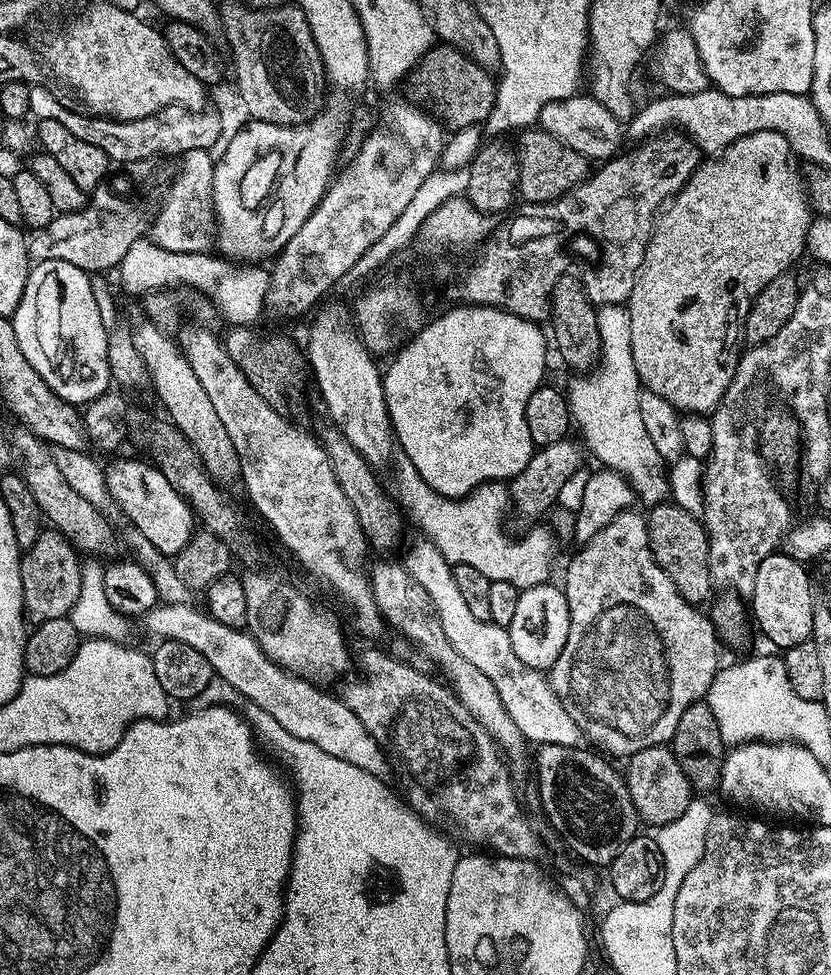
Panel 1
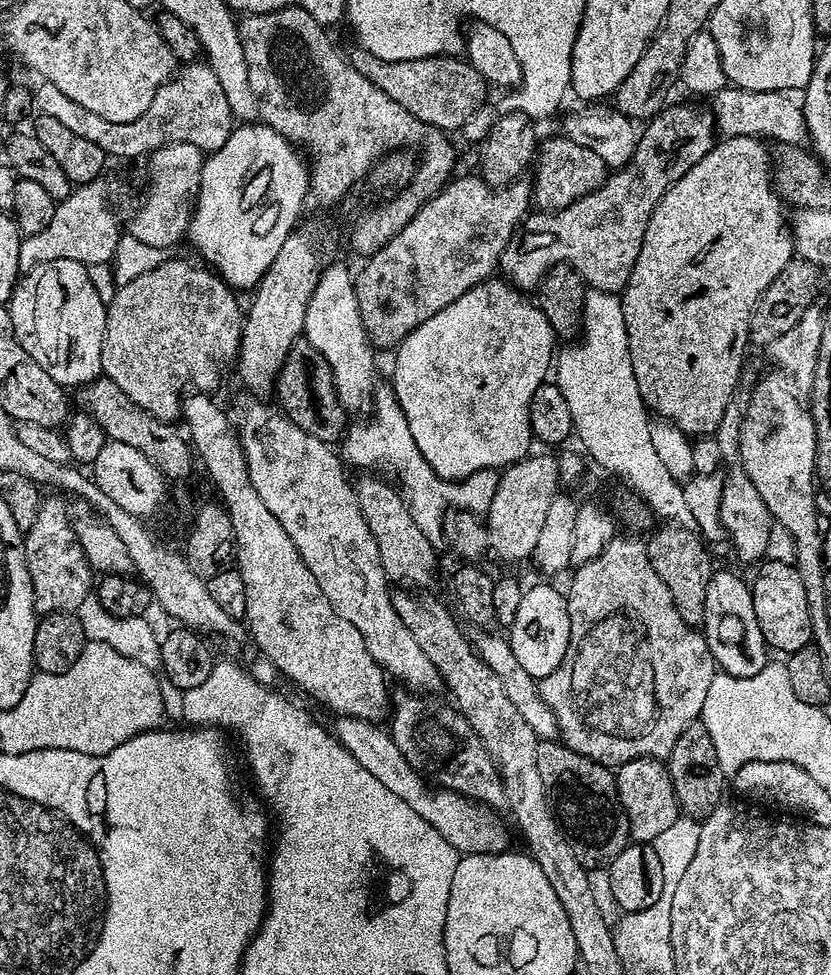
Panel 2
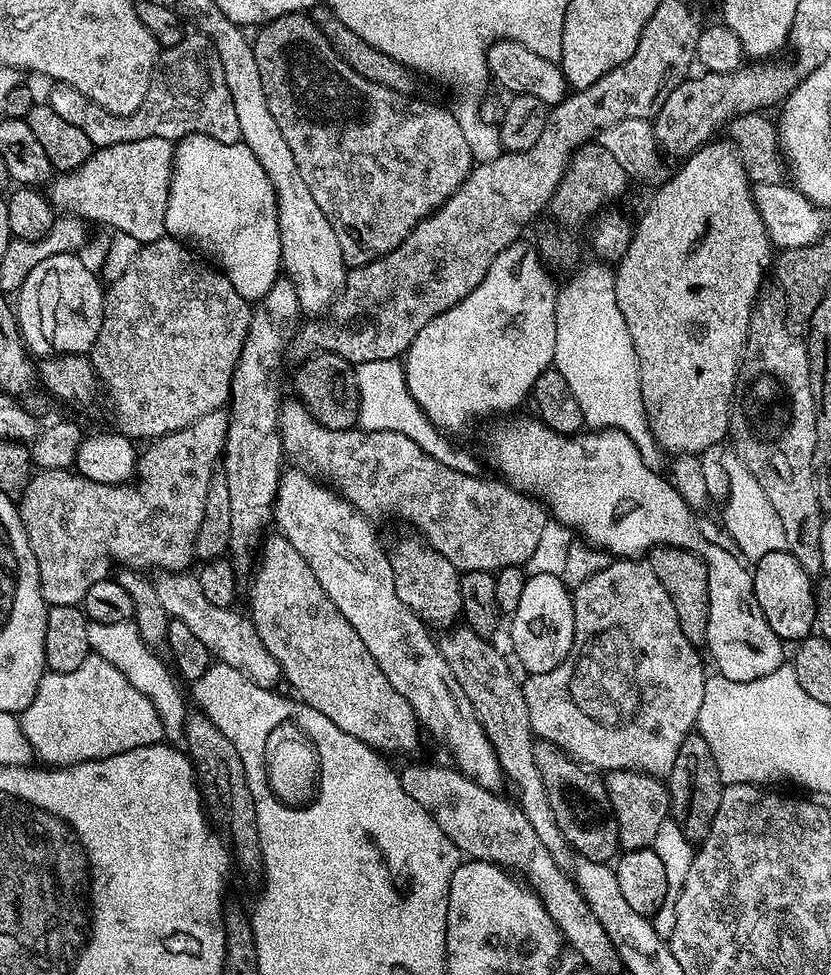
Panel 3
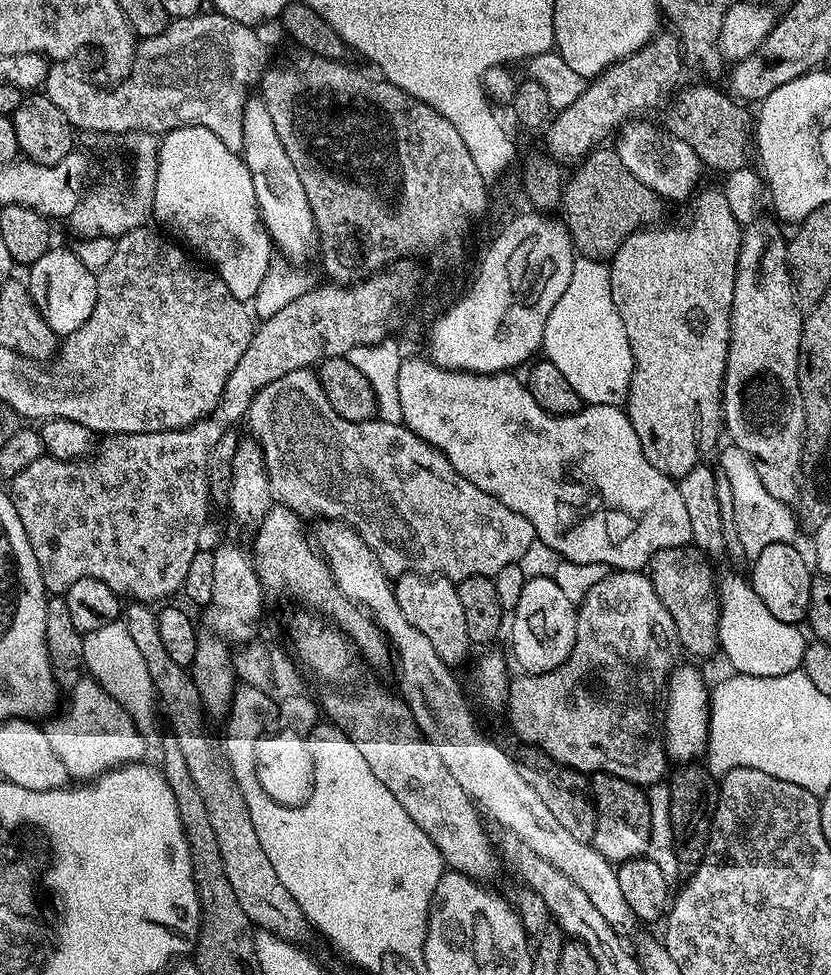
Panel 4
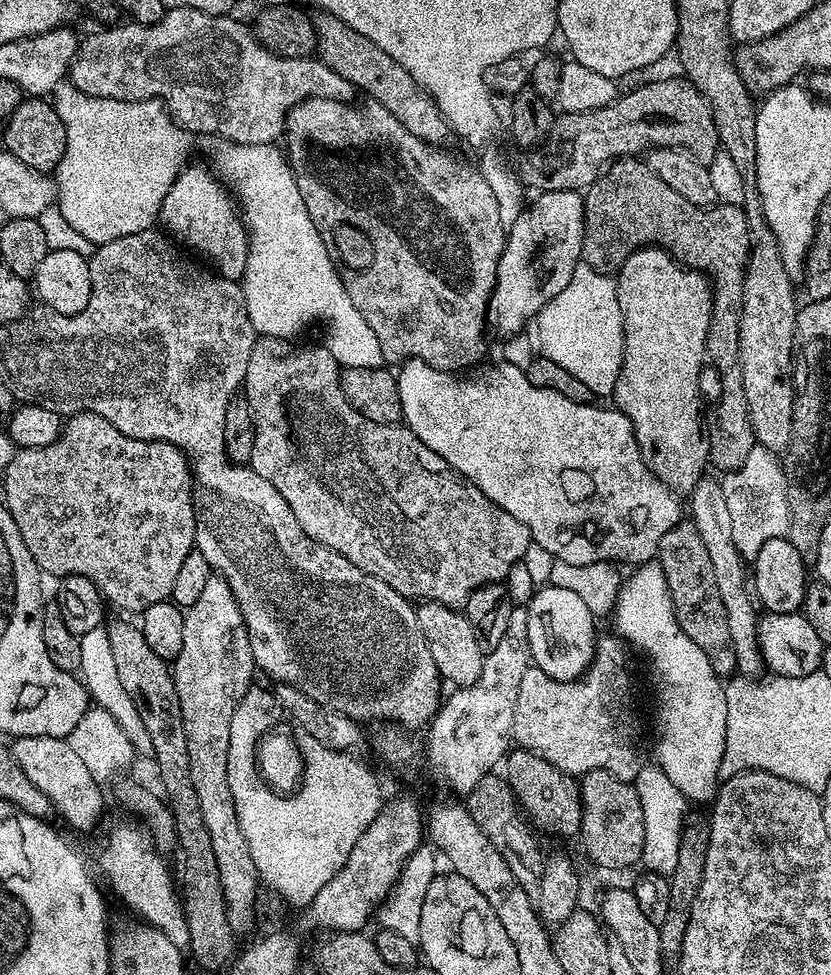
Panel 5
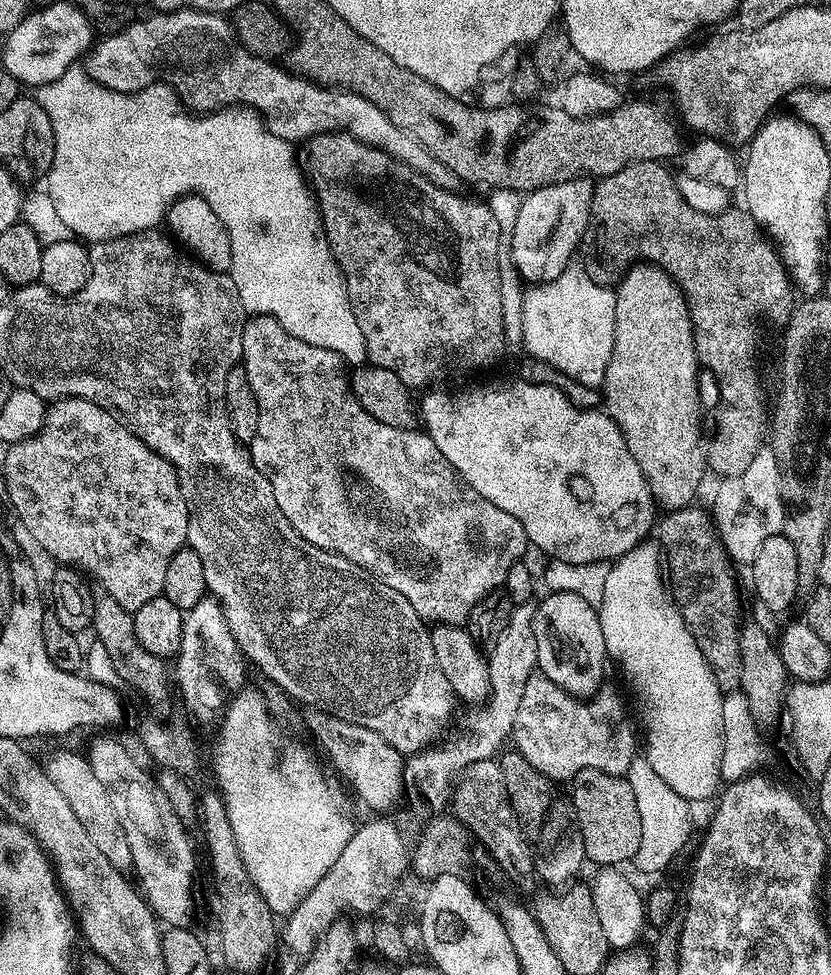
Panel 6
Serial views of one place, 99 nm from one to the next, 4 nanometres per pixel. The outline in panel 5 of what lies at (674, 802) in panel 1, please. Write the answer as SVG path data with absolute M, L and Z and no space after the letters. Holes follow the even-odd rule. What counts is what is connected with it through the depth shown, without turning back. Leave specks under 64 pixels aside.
M590 770L579 777L582 818L578 839L584 843L584 852L600 868L628 868L642 861L642 846L646 842L646 822L642 819L642 802L638 802L635 787L627 780L620 780L606 770Z

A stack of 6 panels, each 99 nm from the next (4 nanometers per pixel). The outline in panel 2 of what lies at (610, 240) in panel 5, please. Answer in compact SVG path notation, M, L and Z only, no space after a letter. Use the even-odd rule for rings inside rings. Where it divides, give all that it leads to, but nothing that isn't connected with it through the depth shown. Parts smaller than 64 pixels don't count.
M567 135L552 136L548 141L541 143L538 148L538 159L536 164L536 192L534 188L534 204L540 208L545 208L549 214L560 212L564 208L570 207L574 202L581 200L586 194L590 194L595 188L600 187L606 179L606 165L594 150L588 150L586 146L578 146L578 142L569 140Z

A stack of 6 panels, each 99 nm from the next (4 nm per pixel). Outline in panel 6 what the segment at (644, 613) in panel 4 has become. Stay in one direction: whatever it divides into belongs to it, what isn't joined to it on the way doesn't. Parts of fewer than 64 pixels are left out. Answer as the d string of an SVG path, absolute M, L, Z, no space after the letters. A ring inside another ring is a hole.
M539 670L526 682L510 740L515 751L520 752L534 770L553 782L571 782L587 768L627 777L630 762L638 756L637 733L636 736L632 733L624 704L614 693L601 690L585 702L550 682Z

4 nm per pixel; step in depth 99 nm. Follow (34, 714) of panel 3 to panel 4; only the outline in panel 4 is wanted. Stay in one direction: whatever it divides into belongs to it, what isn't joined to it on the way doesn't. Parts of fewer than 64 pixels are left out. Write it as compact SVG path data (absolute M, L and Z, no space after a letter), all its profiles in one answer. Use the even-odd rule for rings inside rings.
M92 678L80 680L72 688L72 697L63 705L59 714L53 715L51 719L43 725L46 738L50 738L50 746L54 746L54 752L58 754L58 758L62 758L62 764L66 766L69 775L80 782L91 782L97 776L102 776L106 772L112 771L125 764L134 764L145 759L144 741L146 736L136 728L135 722L114 697L106 692L100 683Z

